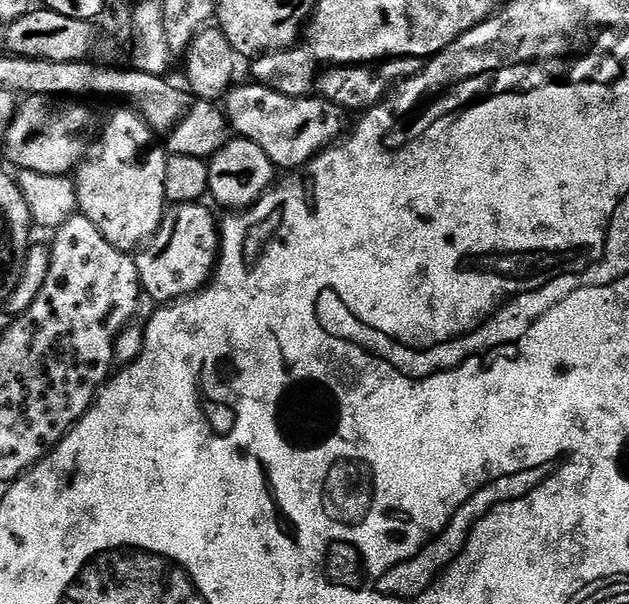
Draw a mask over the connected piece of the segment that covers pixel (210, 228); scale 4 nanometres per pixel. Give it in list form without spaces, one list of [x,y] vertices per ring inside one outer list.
[[[197,202],[195,204],[172,204],[171,207],[167,209],[164,213],[164,217],[162,218],[162,222],[160,223],[160,229],[153,234],[152,239],[148,241],[147,244],[144,245],[143,248],[139,249],[135,253],[134,259],[136,261],[136,265],[138,266],[138,278],[140,279],[140,286],[145,297],[148,296],[152,300],[157,300],[155,303],[157,305],[163,306],[166,304],[173,303],[178,300],[183,300],[186,296],[195,296],[196,293],[200,292],[204,288],[207,288],[208,281],[212,279],[216,274],[216,265],[220,263],[220,230],[221,225],[216,224],[216,216],[211,212],[210,209],[207,208],[207,203]]]

